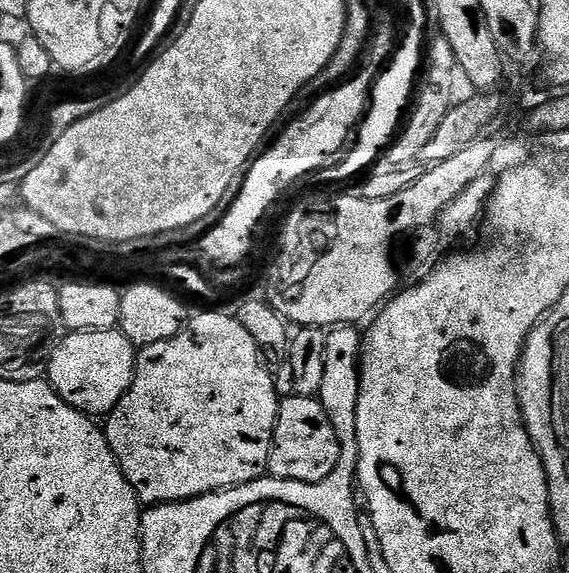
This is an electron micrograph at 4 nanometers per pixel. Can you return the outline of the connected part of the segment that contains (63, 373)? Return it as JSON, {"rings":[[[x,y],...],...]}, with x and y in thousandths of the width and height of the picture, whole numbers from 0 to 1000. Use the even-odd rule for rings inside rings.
{"rings":[[[206,572],[135,576],[104,595],[90,618],[79,660],[104,686],[107,698],[114,698],[114,705],[146,723],[186,726],[234,670],[239,616],[241,606]]]}

